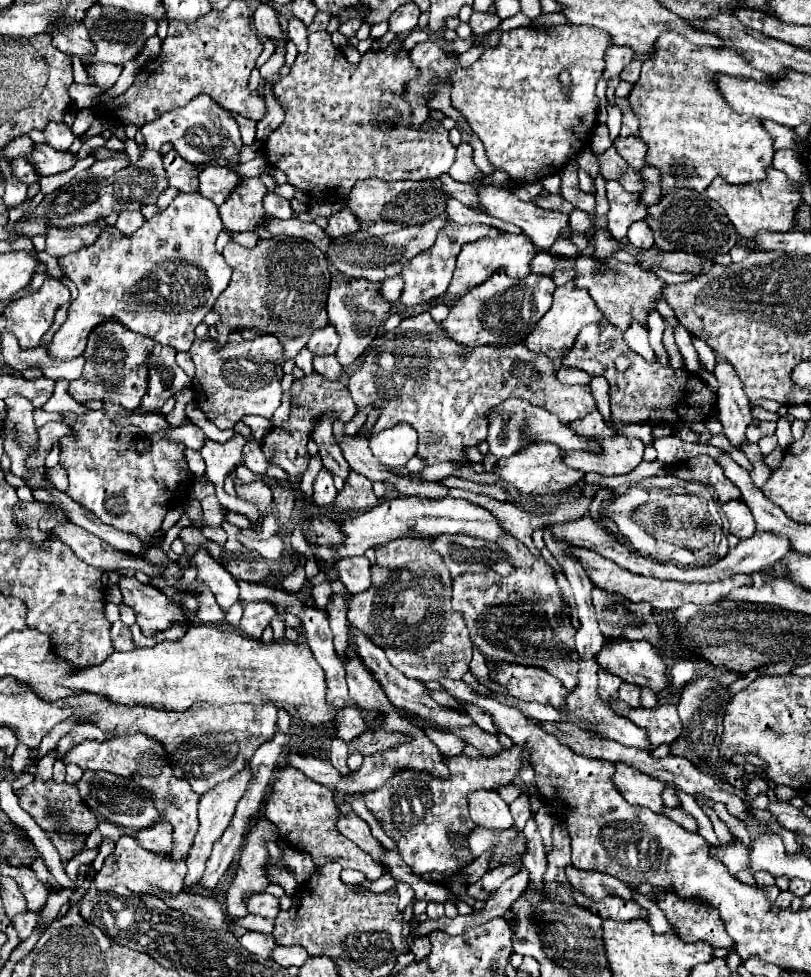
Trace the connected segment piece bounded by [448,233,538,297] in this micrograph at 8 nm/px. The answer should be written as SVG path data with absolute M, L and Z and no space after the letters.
M500 233L498 237L494 239L478 239L474 243L466 243L458 255L458 261L456 261L456 269L454 269L454 277L450 281L450 287L448 287L448 293L452 297L460 297L464 295L468 289L472 289L472 285L480 285L480 281L486 281L498 267L508 267L512 269L510 273L518 273L518 275L512 275L512 277L528 277L532 271L530 271L530 263L532 263L532 257L536 255L536 247L534 243L530 241L530 237L526 237L524 233L520 235L512 235L512 233Z

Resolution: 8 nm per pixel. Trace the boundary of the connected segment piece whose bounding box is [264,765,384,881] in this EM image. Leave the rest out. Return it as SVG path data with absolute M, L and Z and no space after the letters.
M290 765L274 771L272 791L264 801L264 817L278 827L278 835L286 843L300 843L298 849L310 853L316 867L322 867L330 855L342 868L358 870L369 881L380 878L384 870L372 859L372 855L364 853L356 843L336 833L336 821L332 821L332 813L336 813L336 803L334 793L328 787L314 783L302 771Z

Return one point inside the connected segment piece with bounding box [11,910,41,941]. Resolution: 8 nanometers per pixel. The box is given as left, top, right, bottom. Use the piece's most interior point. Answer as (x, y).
(25, 923)

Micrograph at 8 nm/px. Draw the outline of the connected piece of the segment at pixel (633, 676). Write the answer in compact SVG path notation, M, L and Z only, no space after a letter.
M606 639L598 655L598 665L622 677L626 683L650 687L654 693L662 693L670 685L666 663L648 641Z

